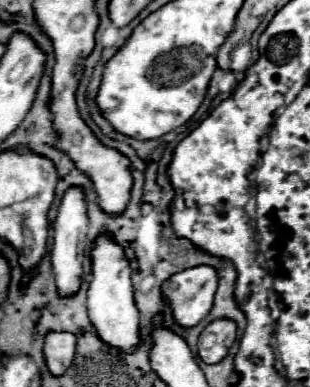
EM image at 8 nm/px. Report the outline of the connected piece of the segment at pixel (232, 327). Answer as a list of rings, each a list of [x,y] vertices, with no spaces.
[[[232,320],[210,322],[198,340],[198,356],[206,364],[220,362],[236,340],[236,324]]]

